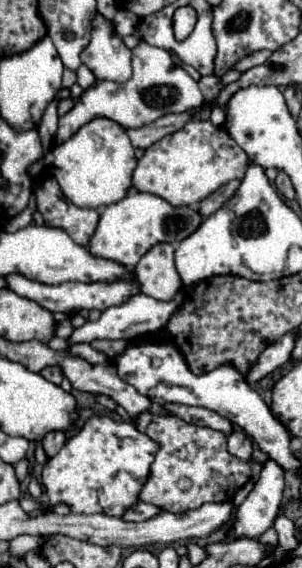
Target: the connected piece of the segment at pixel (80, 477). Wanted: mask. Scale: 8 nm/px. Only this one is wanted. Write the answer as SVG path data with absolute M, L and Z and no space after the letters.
M91 417L83 425L83 429L77 435L73 435L63 445L63 449L55 457L47 459L47 463L43 465L41 479L51 505L65 503L73 513L103 513L111 517L121 517L129 507L133 507L139 501L139 489L145 485L149 477L149 467L155 459L157 449L159 445L129 421L123 423L113 421L111 417Z

